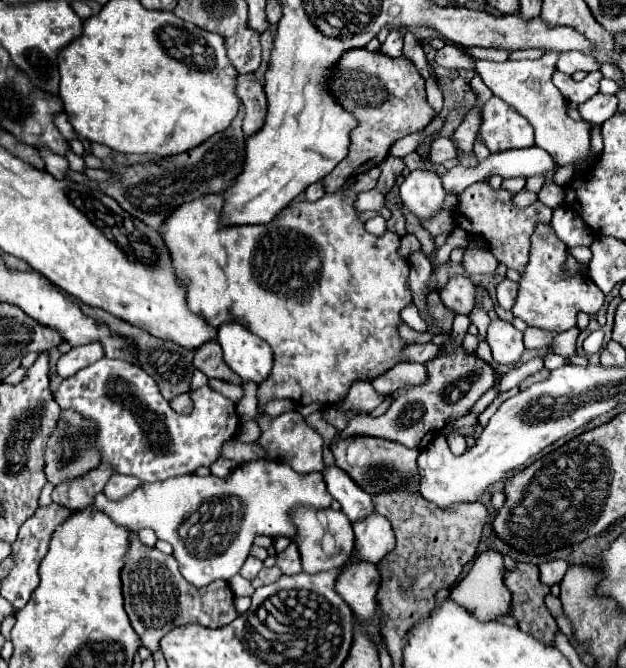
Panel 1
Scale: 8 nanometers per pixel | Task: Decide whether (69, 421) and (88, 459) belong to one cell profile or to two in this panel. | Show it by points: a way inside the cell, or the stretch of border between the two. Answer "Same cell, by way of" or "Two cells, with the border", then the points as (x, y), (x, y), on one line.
Same cell, by way of (80, 437)

